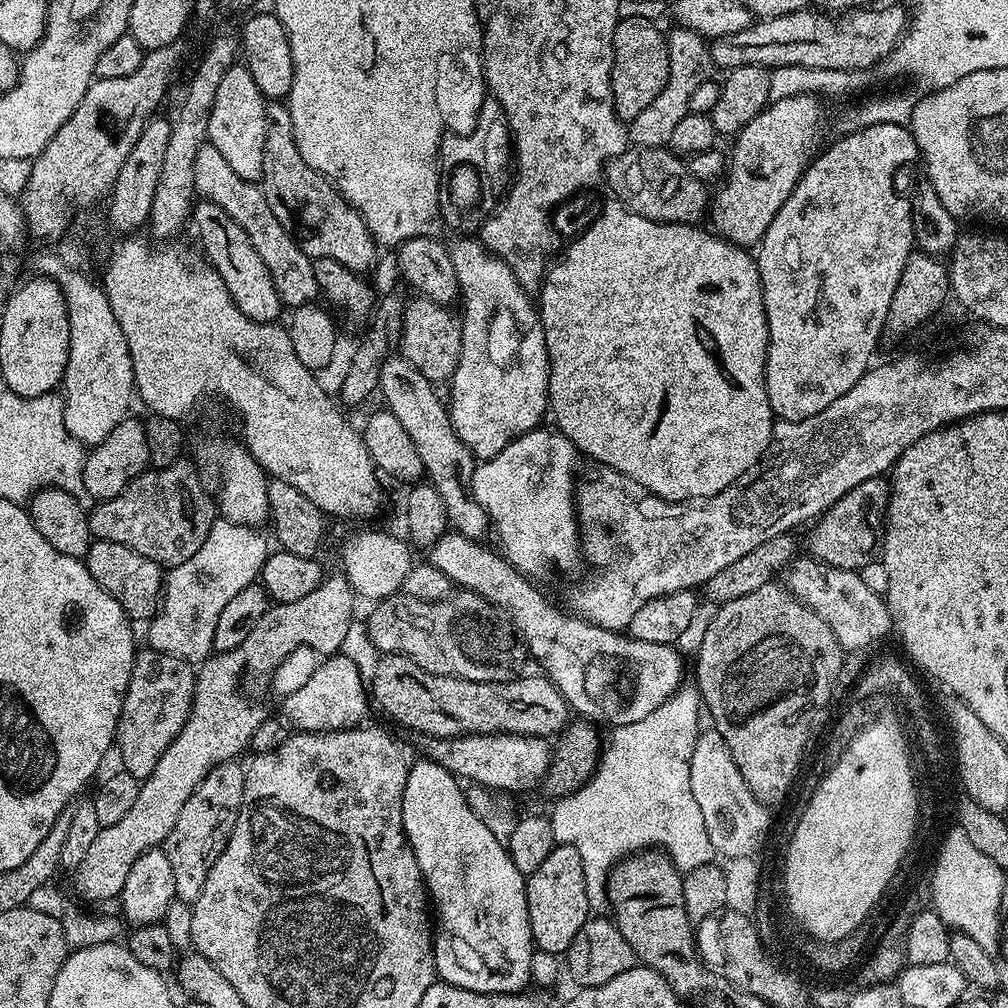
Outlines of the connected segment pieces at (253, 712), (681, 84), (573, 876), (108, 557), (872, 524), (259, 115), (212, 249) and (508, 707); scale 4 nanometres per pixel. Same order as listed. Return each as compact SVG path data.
M342 574L329 575L318 586L306 594L306 598L298 598L298 602L289 604L273 603L261 618L258 619L246 640L240 646L234 647L229 652L216 652L199 665L196 672L196 689L192 699L192 709L174 742L166 746L166 754L158 758L158 766L154 766L154 774L150 774L142 781L138 799L134 806L114 826L100 829L98 838L94 838L86 858L76 865L71 873L72 884L76 887L77 897L85 896L88 900L112 900L119 897L122 886L126 886L126 878L130 874L130 866L146 850L159 848L164 840L174 830L174 822L178 822L178 814L182 814L182 806L186 806L186 798L198 790L198 782L214 770L214 766L225 764L227 760L236 760L243 748L247 749L252 743L254 732L262 726L264 720L269 719L268 712L268 687L272 684L272 671L287 658L291 652L299 648L313 648L320 654L336 654L340 652L346 630L350 629L353 622L352 600L354 593L348 586L348 580Z
M676 26L673 29L673 32L669 31L666 36L668 57L670 58L670 74L666 86L662 86L662 94L658 94L658 98L654 98L654 102L650 102L650 106L646 106L646 110L642 110L642 114L638 114L638 118L627 121L626 124L628 139L637 148L662 148L671 145L674 129L678 126L678 122L682 122L682 118L686 118L686 114L689 112L688 103L690 97L694 95L694 89L697 86L702 86L702 82L713 79L714 76L712 50L709 41L689 28Z
M557 844L552 848L550 854L546 854L546 862L527 877L526 898L533 945L539 951L555 956L567 953L570 942L574 942L574 934L578 934L590 918L586 874L582 874L582 858L578 858L578 850L569 844Z
M93 539L90 550L83 558L84 565L90 570L94 582L122 606L122 610L133 622L147 622L156 615L162 603L162 589L165 573L160 565L150 562L150 558L142 558L130 546L118 546L118 542L106 542Z
M875 476L842 494L842 498L821 512L809 527L813 528L808 532L807 555L821 564L851 572L872 562L878 552L878 533L884 527L889 491L889 481Z
M243 63L233 64L222 82L218 82L218 94L214 98L214 110L210 110L210 126L207 143L213 144L226 158L226 162L238 174L238 178L260 182L264 179L264 143L266 142L266 101L258 90L250 70Z
M205 199L193 207L190 224L196 227L203 255L220 275L222 282L226 282L226 290L234 306L238 306L238 310L242 310L242 314L254 322L271 324L279 321L282 305L274 278L270 278L270 270L266 270L266 262L262 262L258 250L254 250L254 242L250 242L246 230L242 230L242 226L238 226L238 222L234 222L234 218L227 216L214 202Z
M384 654L379 657L377 672L370 679L370 692L375 703L377 700L384 707L386 715L422 732L426 738L451 740L454 736L472 736L475 732L555 737L569 723L569 706L547 676L524 675L506 682L470 682L430 674L430 670L422 670L422 666L410 658Z

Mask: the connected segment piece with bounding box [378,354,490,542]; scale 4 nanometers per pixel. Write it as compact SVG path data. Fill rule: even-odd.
M393 354L380 367L379 395L384 395L387 411L393 412L402 422L402 430L410 434L414 447L418 449L418 458L422 458L424 476L427 483L442 494L442 502L446 502L446 514L449 525L457 528L459 535L473 542L483 541L483 536L490 532L490 517L482 505L472 496L472 479L478 463L472 452L463 444L448 417L445 401L440 401L436 393L437 385L415 368L403 356Z

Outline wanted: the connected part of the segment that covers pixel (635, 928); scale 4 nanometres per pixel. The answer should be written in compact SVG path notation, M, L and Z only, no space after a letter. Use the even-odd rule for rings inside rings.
M645 850L619 860L608 875L608 908L643 967L662 974L681 998L701 991L706 968L696 951L694 921L686 914L684 876L667 852Z

